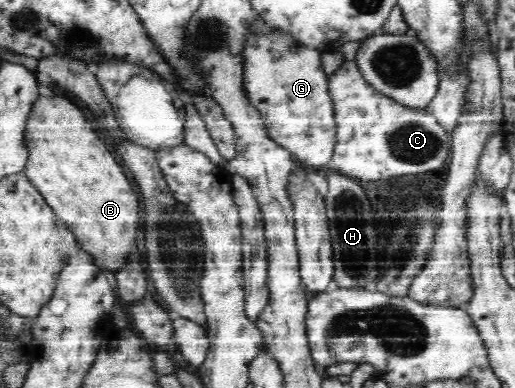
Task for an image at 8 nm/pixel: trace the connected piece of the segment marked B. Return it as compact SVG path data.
M41 97L33 106L27 130L30 154L25 173L58 218L74 226L79 248L93 254L103 270L117 275L138 244L141 196L116 162L108 145L96 138L84 112L64 97Z

